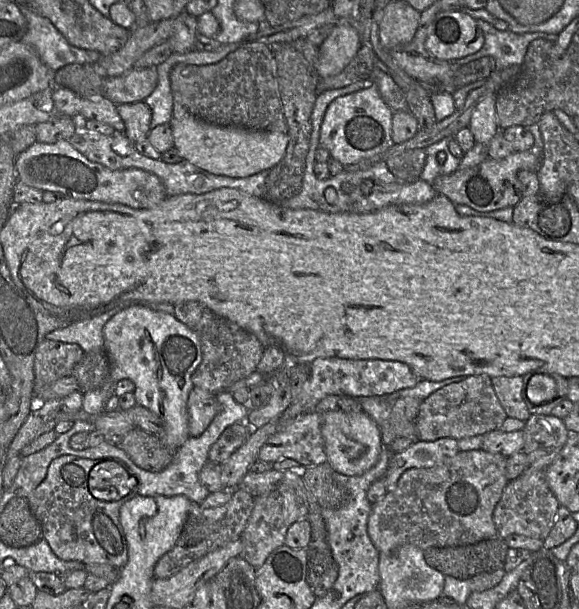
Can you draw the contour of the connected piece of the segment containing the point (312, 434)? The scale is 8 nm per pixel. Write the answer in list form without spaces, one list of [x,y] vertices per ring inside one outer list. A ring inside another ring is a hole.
[[[312,411],[279,429],[260,448],[257,459],[270,463],[282,459],[292,459],[296,461],[301,468],[327,462],[324,438],[321,432],[322,415],[323,413],[320,411]]]

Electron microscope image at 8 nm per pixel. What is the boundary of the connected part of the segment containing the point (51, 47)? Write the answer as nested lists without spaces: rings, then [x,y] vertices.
[[[27,7],[20,9],[28,23],[23,41],[31,45],[41,60],[55,72],[68,64],[95,64],[103,56],[96,50],[82,49],[70,44],[47,17]]]

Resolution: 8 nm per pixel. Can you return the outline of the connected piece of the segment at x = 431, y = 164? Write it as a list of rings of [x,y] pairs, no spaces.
[[[445,137],[425,148],[426,161],[420,178],[432,184],[440,175],[448,175],[458,169],[461,158],[449,151],[448,145],[454,137]]]

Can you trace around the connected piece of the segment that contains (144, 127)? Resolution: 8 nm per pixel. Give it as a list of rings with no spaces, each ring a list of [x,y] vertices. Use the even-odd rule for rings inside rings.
[[[144,101],[119,104],[117,111],[125,124],[124,135],[132,143],[147,139],[152,112]]]

